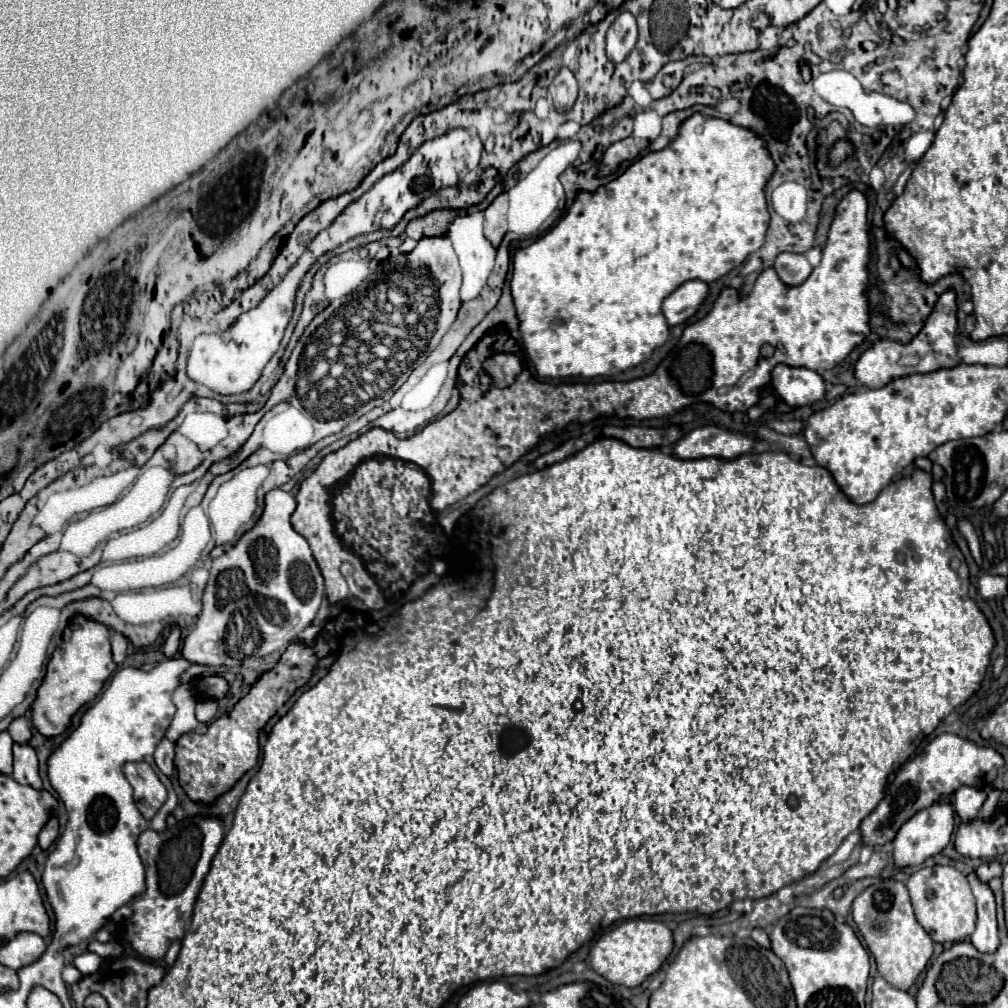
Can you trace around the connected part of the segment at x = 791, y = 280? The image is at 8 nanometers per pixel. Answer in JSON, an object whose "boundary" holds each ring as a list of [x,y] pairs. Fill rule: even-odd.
{"boundary":[[[787,252],[777,256],[773,268],[775,268],[777,276],[781,278],[781,282],[789,288],[803,284],[813,270],[803,254],[787,254]]]}

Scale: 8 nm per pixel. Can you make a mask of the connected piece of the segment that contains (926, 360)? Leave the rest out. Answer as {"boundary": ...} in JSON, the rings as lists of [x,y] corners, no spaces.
{"boundary":[[[949,290],[939,298],[937,308],[927,318],[923,330],[909,344],[897,344],[893,340],[875,342],[873,348],[865,350],[855,364],[855,376],[859,378],[859,382],[867,388],[883,388],[897,378],[905,378],[913,374],[929,374],[941,368],[953,368],[959,362],[957,344],[955,344],[955,334],[957,334],[955,312],[957,312],[955,294],[953,290]]]}

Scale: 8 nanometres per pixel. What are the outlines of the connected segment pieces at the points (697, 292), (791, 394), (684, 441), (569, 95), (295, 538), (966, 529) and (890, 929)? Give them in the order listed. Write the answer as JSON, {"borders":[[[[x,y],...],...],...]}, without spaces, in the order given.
{"borders":[[[[691,280],[691,282],[681,284],[675,292],[671,292],[663,300],[663,314],[667,318],[667,324],[677,326],[685,322],[687,318],[691,318],[699,310],[707,292],[709,288],[701,280]]],[[[777,366],[773,370],[773,388],[789,406],[807,406],[823,398],[823,378],[807,368]]],[[[705,426],[687,432],[673,446],[673,456],[679,460],[697,460],[697,458],[723,458],[733,460],[737,456],[749,454],[755,446],[755,440],[729,432],[717,426]]],[[[561,68],[549,86],[549,98],[557,112],[567,112],[577,100],[577,80],[569,68]]],[[[279,488],[267,492],[265,496],[265,512],[259,520],[259,524],[249,530],[229,552],[215,558],[209,568],[209,584],[203,594],[203,612],[197,616],[195,628],[189,632],[189,636],[183,642],[181,656],[195,664],[207,664],[207,666],[239,666],[245,658],[263,658],[269,656],[297,636],[301,630],[305,630],[323,600],[325,586],[321,570],[313,558],[313,552],[307,544],[307,540],[297,534],[289,522],[291,514],[297,508],[297,500],[293,494],[283,492]]],[[[961,518],[958,521],[958,530],[966,539],[971,555],[977,564],[983,564],[983,555],[980,548],[978,534],[968,518]]],[[[879,880],[877,884],[871,884],[855,898],[853,920],[875,956],[879,976],[893,988],[907,992],[927,968],[933,956],[933,940],[929,940],[929,934],[917,924],[905,884],[897,880]]]]}

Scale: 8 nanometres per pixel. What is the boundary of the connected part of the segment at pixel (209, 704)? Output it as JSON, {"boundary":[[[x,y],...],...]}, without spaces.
{"boundary":[[[205,700],[197,704],[197,720],[199,722],[211,722],[217,712],[217,702],[215,700]]]}

